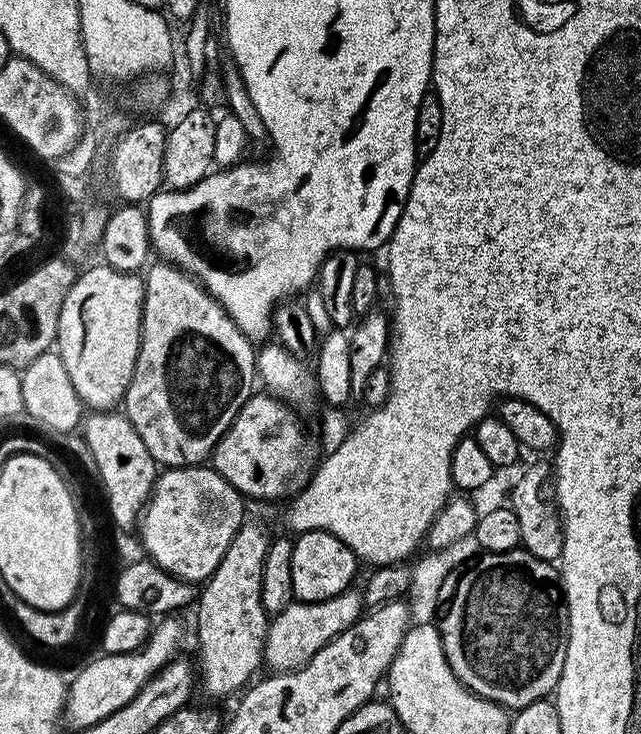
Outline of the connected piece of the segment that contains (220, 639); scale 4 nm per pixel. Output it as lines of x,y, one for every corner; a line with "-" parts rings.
251,522
241,524
226,554
222,554
222,562
218,562
214,574
203,581
199,589
198,603
195,605
196,640
200,643
198,684
199,687
200,684
204,687
204,692
208,696
228,696
236,691
239,693
264,664
264,642
268,638
270,617
262,606
262,566
266,566
269,543
270,535
268,536
262,525

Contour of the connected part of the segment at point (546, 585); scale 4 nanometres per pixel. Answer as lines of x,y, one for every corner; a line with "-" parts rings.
518,547
509,552
485,552
481,551
472,561
468,560
463,566
453,570
442,584
441,593
438,594
435,626
440,635
442,650
446,654
446,662
450,662
450,670
472,692
476,692
482,698
492,700
495,704
509,710
519,710
530,706
530,702
551,697
556,691
556,683
562,674
562,666
566,662
566,646
568,645
568,605
564,603
564,594
558,583
558,572
551,563
539,560

